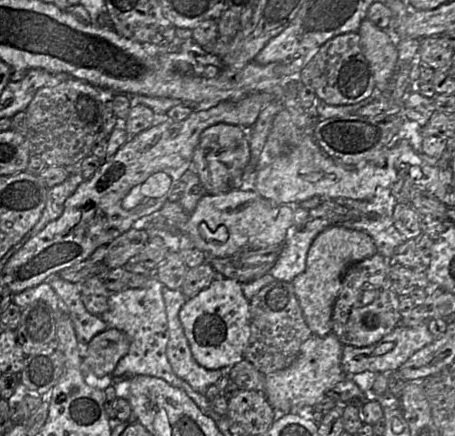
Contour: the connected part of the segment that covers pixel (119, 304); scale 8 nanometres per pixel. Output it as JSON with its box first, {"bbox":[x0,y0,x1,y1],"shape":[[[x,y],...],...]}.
{"bbox":[100,270,222,420],"shape":[[[151,270],[151,277],[142,287],[136,289],[125,288],[110,296],[109,308],[100,317],[109,329],[118,329],[124,332],[129,339],[127,354],[119,360],[111,374],[113,382],[118,383],[137,375],[163,379],[171,386],[183,390],[206,416],[213,420],[220,420],[222,417],[211,409],[210,401],[205,395],[194,391],[186,381],[174,373],[170,365],[167,357],[169,331],[163,299],[164,287],[164,284],[157,278],[156,270]]]}

